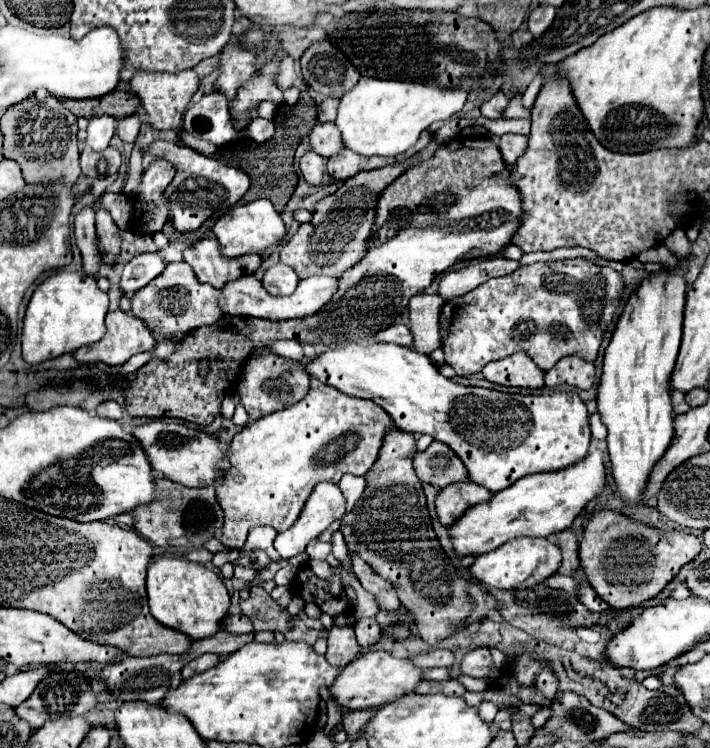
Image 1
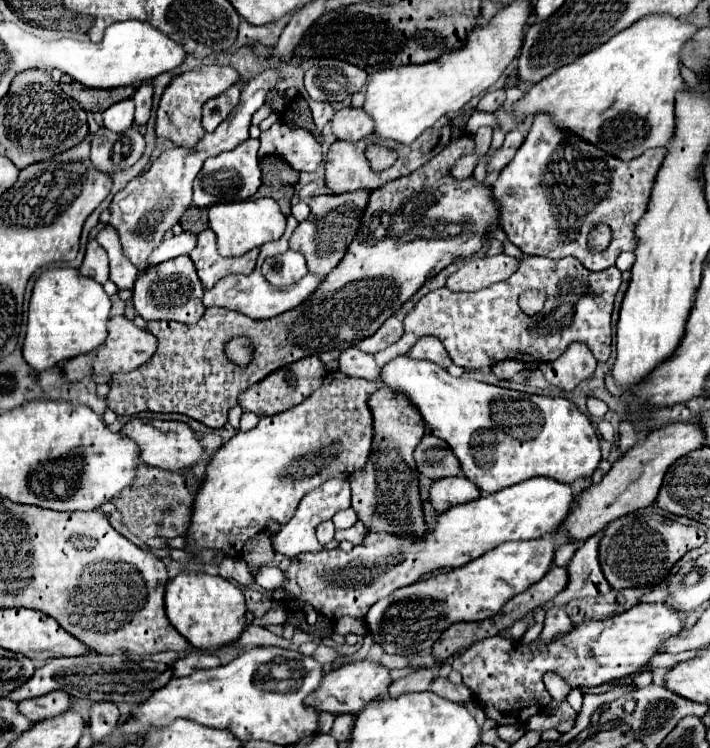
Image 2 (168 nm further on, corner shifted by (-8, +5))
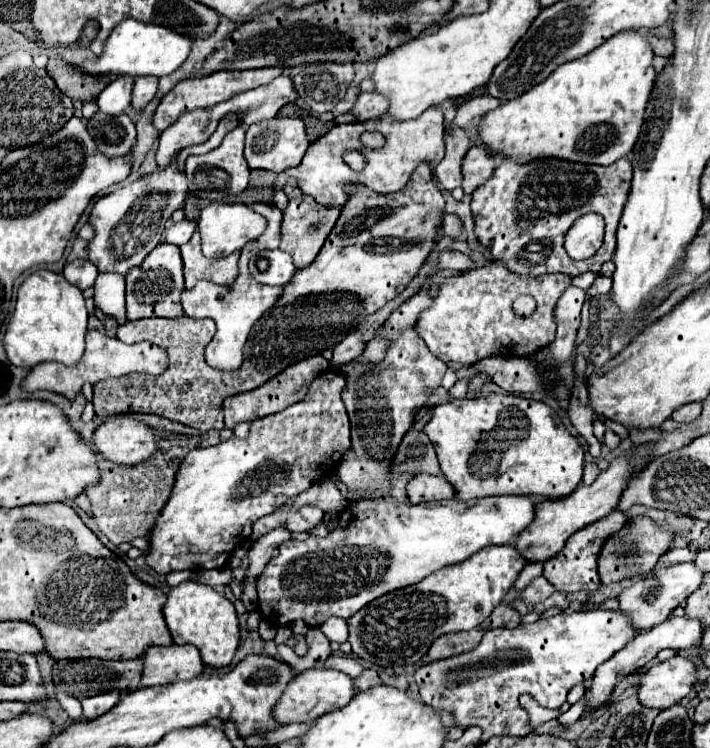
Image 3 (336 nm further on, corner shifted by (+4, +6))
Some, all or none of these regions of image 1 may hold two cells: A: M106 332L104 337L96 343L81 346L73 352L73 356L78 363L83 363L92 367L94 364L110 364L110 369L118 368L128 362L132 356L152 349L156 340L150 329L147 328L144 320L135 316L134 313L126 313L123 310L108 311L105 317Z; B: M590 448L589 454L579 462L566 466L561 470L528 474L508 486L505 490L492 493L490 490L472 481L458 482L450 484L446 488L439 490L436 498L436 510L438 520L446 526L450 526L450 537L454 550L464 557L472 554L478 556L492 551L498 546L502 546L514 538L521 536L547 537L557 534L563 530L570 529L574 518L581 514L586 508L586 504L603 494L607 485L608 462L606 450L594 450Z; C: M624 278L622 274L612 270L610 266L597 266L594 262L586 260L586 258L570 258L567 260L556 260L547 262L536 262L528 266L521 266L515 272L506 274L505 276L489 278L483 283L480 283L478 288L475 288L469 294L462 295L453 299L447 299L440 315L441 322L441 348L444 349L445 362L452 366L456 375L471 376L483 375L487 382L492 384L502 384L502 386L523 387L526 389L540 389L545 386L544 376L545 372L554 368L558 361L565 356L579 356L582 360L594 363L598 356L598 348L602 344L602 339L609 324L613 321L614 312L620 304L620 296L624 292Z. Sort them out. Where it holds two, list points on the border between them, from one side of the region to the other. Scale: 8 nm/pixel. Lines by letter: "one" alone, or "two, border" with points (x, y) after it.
A: one
B: two, border (493, 493), (488, 501), (473, 505), (450, 527)
C: two, border (544, 372), (529, 355), (520, 350), (489, 362), (480, 373)

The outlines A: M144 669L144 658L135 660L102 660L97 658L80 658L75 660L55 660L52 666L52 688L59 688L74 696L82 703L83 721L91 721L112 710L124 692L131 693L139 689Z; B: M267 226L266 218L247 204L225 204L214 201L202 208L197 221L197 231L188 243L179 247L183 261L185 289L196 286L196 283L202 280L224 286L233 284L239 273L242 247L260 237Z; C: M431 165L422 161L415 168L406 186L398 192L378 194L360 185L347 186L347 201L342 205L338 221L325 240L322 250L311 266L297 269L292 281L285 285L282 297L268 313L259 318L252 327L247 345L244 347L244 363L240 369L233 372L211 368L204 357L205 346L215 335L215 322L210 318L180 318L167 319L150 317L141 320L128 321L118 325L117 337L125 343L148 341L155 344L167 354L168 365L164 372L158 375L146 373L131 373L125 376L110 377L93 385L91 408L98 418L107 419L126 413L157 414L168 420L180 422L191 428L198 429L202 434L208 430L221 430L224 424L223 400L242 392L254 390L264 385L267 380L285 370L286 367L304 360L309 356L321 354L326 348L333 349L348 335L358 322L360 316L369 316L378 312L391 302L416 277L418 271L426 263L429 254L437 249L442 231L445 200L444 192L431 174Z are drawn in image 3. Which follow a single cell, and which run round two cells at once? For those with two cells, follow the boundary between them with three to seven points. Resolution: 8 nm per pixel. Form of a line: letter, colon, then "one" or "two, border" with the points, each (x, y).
A: two, border (120, 695), (116, 689), (112, 689), (109, 692), (85, 697), (81, 701)
B: two, border (197, 230), (200, 236), (200, 249), (207, 257), (240, 251)
C: one

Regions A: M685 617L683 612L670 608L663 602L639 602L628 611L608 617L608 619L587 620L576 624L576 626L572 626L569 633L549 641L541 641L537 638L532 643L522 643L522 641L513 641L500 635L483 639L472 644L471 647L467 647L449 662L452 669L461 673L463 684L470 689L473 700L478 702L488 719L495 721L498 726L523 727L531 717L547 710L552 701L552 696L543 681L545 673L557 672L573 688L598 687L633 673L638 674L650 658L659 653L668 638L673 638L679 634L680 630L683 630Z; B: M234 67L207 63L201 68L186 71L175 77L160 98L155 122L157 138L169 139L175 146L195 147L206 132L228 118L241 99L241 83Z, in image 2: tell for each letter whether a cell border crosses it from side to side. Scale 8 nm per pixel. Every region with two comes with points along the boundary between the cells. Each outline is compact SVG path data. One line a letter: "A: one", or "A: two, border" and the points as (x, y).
A: one
B: two, border (239, 83), (233, 83), (202, 106), (200, 121), (206, 131)

